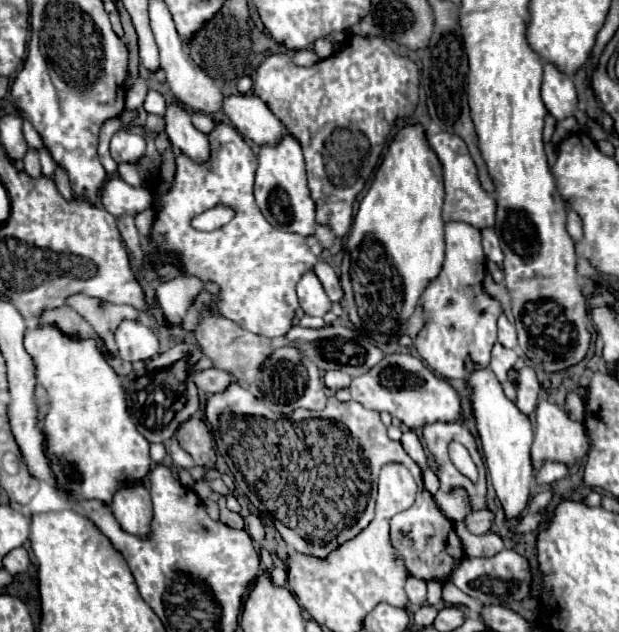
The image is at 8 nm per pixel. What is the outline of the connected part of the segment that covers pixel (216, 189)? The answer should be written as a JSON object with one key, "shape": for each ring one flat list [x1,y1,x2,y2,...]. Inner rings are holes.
{"shape":[[217,123,217,127,209,133,211,139,211,159,203,163,203,167,195,167,187,155,177,155,177,175,175,175,175,185,163,195,161,199,161,209,157,209,157,217,153,223,153,243,155,243,155,253,175,253,179,255,179,265,185,273,197,275,203,281,215,281,221,287,219,295,209,295,209,293,199,293,195,303,189,307,183,327,185,329,195,329,195,323,199,323,199,299,203,303,215,303,217,311,225,315,227,319,245,325,247,331,253,331,263,337,281,337,287,335,291,329,291,321,295,317,295,309,299,307,295,287,301,279,303,273,311,271,313,265,317,263,317,257,309,251,305,237,297,233,283,233,267,223,263,213,259,211,255,199,253,199,253,179,255,179,255,155,251,147,245,143,245,139,231,127],[215,205,227,205,235,209,235,217,215,229,215,231,197,231,191,227,191,219]]}

